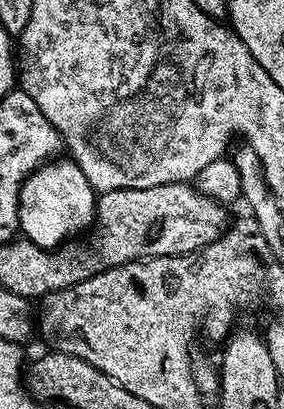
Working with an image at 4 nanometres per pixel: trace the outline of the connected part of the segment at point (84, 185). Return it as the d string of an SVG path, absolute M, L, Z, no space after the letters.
M60 161L45 162L25 182L20 183L19 233L43 250L55 250L57 246L63 246L65 242L83 235L96 217L98 194L92 189L90 180L82 176L82 168L78 168L76 162Z

